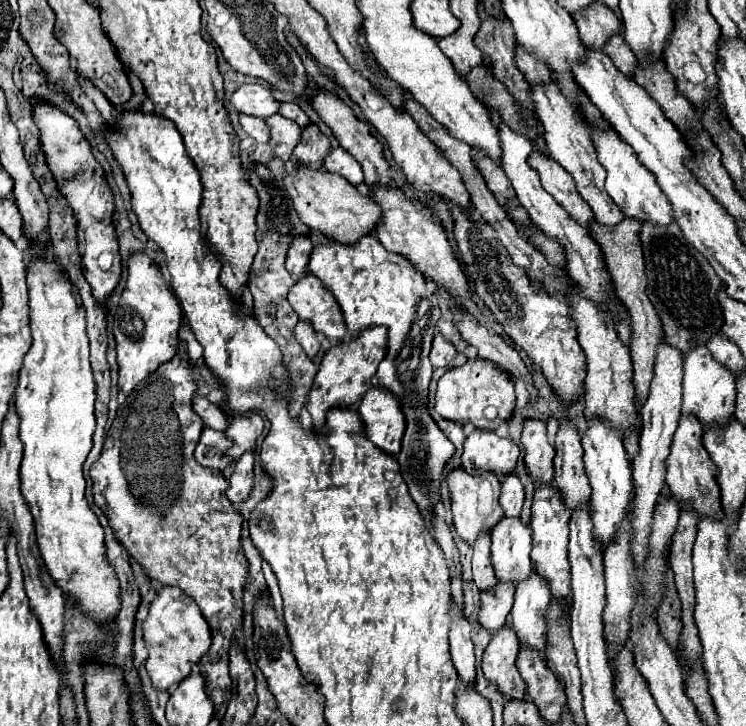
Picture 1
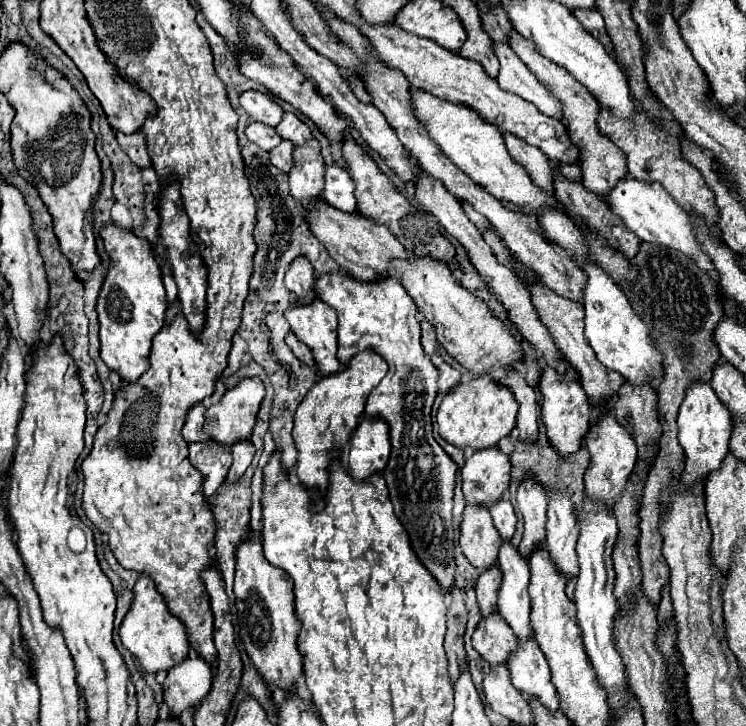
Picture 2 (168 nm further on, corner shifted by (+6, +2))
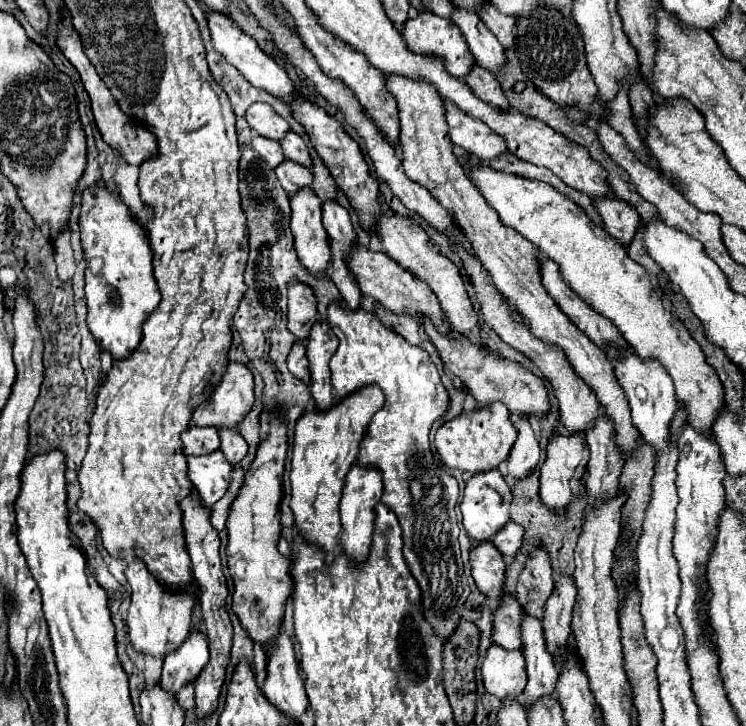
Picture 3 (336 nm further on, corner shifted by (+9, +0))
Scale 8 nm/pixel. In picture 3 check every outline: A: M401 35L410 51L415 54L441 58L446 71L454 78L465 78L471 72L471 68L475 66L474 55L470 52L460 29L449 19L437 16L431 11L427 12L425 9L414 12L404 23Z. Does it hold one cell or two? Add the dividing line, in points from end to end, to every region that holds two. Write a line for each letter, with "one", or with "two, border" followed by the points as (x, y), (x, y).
A: one

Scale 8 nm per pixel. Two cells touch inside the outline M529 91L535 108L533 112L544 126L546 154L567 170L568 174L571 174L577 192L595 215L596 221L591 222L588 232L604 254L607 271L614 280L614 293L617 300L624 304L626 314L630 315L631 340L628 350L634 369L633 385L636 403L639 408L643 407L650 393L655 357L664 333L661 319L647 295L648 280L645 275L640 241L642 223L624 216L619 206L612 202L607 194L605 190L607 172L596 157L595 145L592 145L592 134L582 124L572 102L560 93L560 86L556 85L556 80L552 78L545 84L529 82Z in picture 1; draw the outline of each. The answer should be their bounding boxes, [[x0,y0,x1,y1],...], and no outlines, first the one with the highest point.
[[529,78,626,227],[588,217,664,408]]

